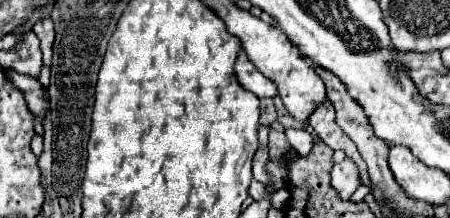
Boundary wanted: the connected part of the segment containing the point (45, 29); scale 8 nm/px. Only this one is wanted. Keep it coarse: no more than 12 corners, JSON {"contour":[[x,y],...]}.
{"contour":[[50,18],[34,24],[44,64],[52,64],[54,24]]}

